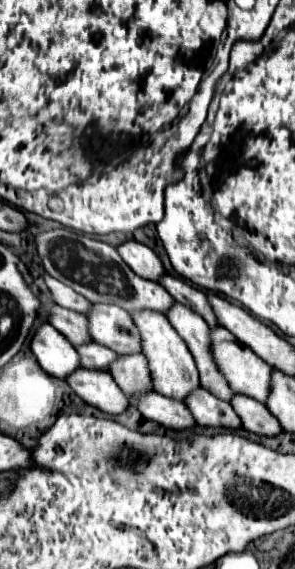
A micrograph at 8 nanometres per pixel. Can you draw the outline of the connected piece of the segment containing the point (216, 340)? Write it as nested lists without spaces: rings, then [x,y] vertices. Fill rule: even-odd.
[[[216,327],[212,329],[212,351],[214,351],[214,359],[218,363],[218,367],[222,369],[226,381],[230,383],[230,387],[236,393],[242,393],[246,397],[252,397],[260,403],[266,403],[270,389],[272,389],[272,367],[262,361],[258,355],[252,353],[250,347],[246,347],[244,343],[240,343],[228,329],[224,327]]]

